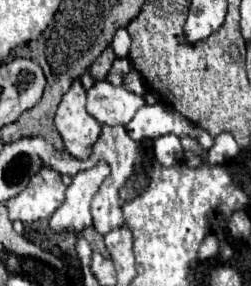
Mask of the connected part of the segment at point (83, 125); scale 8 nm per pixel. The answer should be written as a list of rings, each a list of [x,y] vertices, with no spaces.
[[[75,80],[69,92],[63,96],[55,114],[55,126],[65,142],[65,150],[73,158],[87,160],[91,156],[101,134],[101,124],[87,114],[85,88],[79,80]]]

